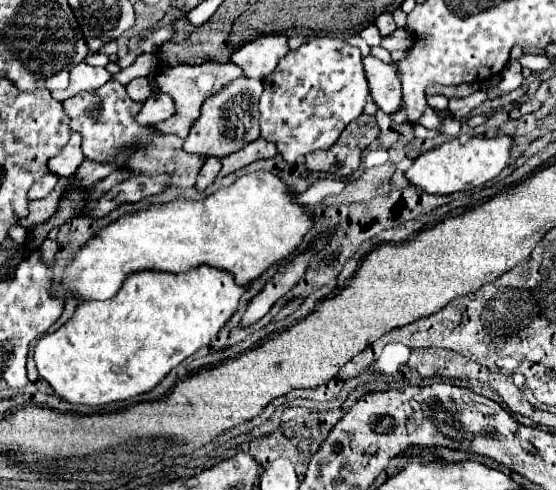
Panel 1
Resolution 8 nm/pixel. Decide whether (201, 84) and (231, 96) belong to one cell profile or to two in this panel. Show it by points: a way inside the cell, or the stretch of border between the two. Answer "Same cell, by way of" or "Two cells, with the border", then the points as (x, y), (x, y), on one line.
Two cells, with the border (185, 140), (194, 123), (200, 118), (202, 105), (210, 97), (221, 93), (225, 86), (244, 76)

